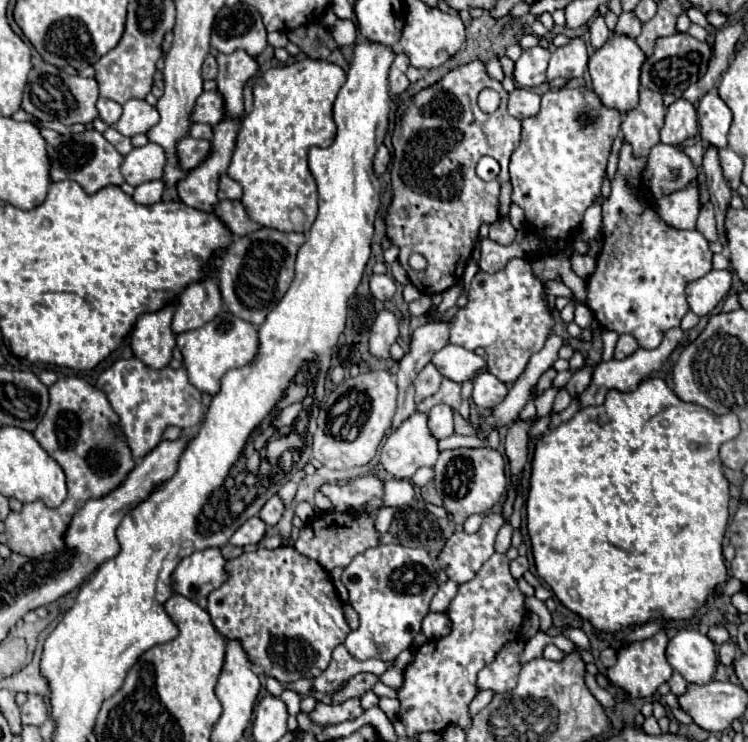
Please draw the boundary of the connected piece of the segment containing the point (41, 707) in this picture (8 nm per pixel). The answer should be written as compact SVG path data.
M28 696L26 704L22 706L22 724L40 726L46 720L48 720L48 712L44 700L40 696Z

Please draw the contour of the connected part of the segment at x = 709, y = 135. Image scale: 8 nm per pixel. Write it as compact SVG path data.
M708 92L698 100L698 124L700 124L700 138L704 140L704 144L726 148L730 122L732 112L722 102L718 92Z

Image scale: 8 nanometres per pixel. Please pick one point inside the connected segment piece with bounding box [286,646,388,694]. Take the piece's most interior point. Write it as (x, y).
(342, 668)

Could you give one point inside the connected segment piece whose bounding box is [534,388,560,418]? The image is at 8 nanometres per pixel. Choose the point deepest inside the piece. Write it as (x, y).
(543, 403)

